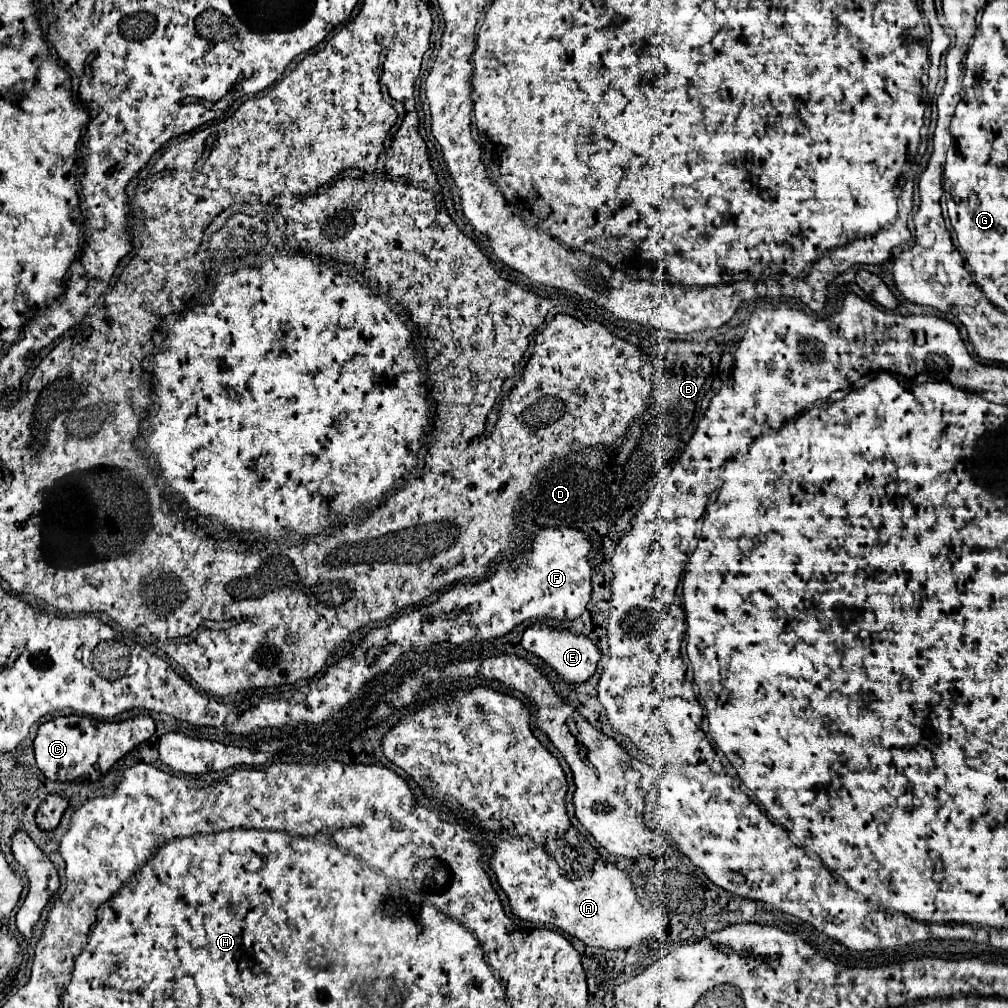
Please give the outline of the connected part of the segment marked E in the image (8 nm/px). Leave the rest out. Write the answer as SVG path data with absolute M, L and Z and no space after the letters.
M530 626L522 636L522 648L526 652L532 652L534 656L542 658L548 668L552 668L566 684L578 686L586 682L594 672L596 664L600 660L600 652L594 646L594 642L582 634L572 634L568 630L554 630L548 626Z

